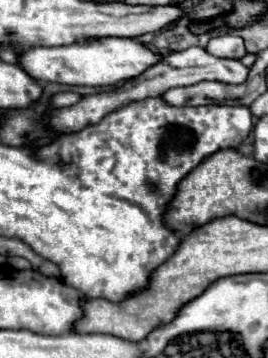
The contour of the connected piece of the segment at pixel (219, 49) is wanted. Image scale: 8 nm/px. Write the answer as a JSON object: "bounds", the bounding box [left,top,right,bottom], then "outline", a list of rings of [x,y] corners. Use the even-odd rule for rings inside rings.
{"bounds":[207,34,245,58],"outline":[[[223,34],[223,36],[215,36],[209,40],[207,52],[217,56],[217,58],[241,58],[245,56],[245,46],[243,46],[243,38],[235,36],[235,34]]]}

